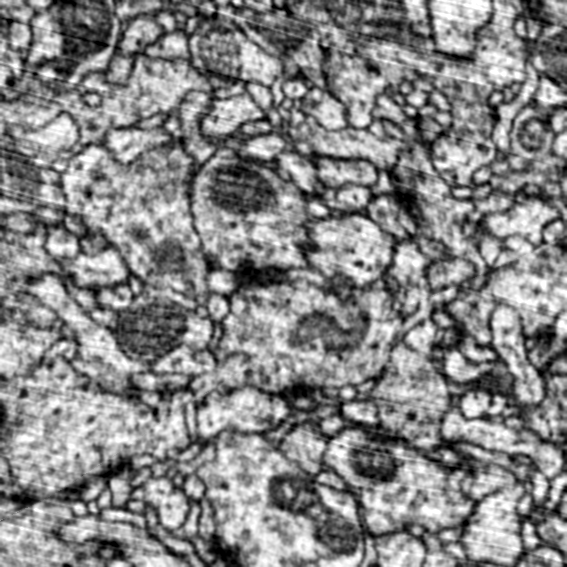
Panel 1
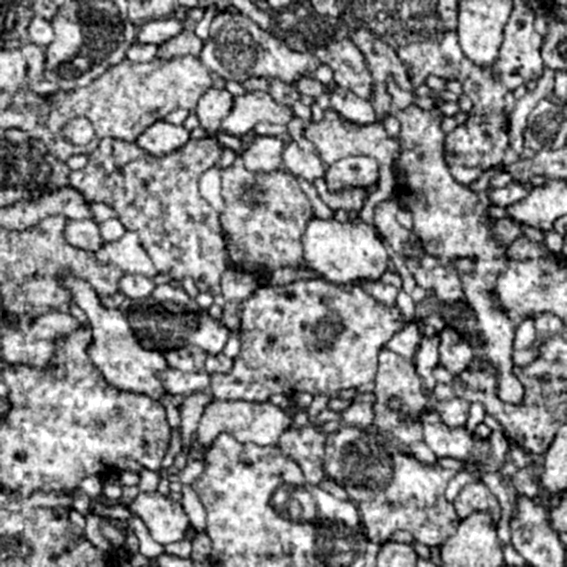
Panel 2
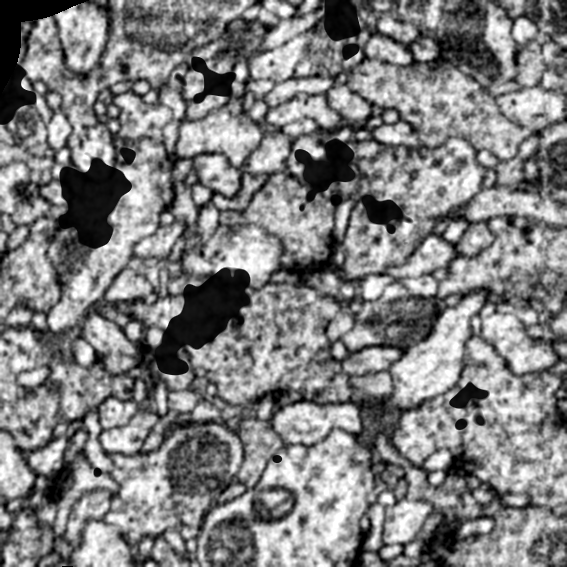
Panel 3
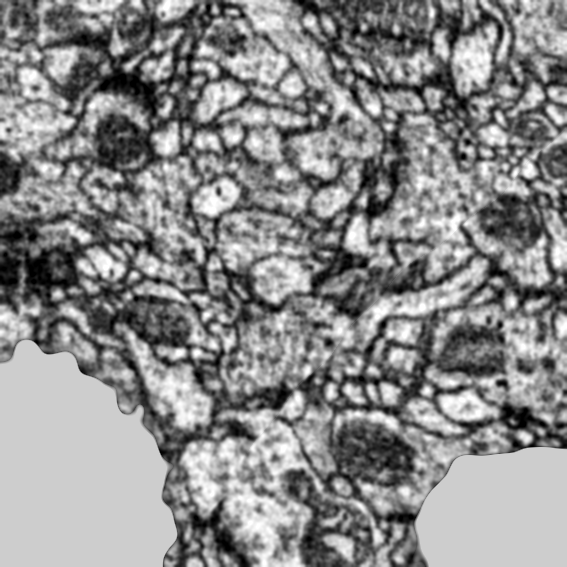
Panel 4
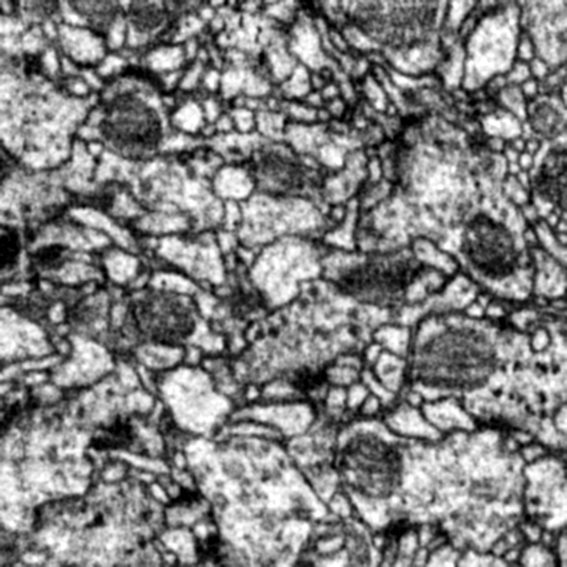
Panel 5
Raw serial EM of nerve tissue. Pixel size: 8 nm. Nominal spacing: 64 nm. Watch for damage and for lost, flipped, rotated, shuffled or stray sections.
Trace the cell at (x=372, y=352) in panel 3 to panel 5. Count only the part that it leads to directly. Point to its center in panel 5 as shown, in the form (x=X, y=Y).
(x=156, y=356)

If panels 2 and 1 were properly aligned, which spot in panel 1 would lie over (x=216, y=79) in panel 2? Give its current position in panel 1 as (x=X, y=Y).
(x=203, y=81)

